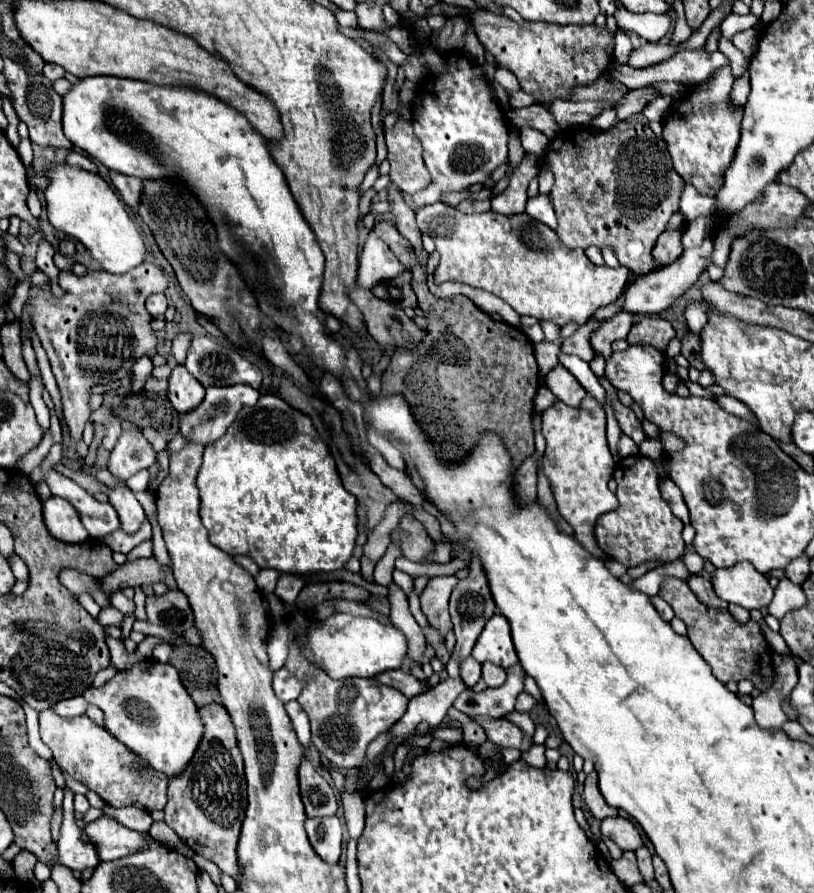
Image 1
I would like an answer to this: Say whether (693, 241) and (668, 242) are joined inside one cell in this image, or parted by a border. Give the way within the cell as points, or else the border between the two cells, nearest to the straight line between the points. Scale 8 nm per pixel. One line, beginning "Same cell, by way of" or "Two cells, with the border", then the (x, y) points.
Two cells, with the border (660, 266), (675, 262), (682, 255), (682, 252), (684, 252), (684, 245), (682, 244), (682, 238), (683, 235), (685, 235), (684, 227)

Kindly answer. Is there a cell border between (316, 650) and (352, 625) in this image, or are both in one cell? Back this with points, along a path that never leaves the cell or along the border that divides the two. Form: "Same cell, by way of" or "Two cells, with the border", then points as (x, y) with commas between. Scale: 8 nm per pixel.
Same cell, by way of (348, 642)

